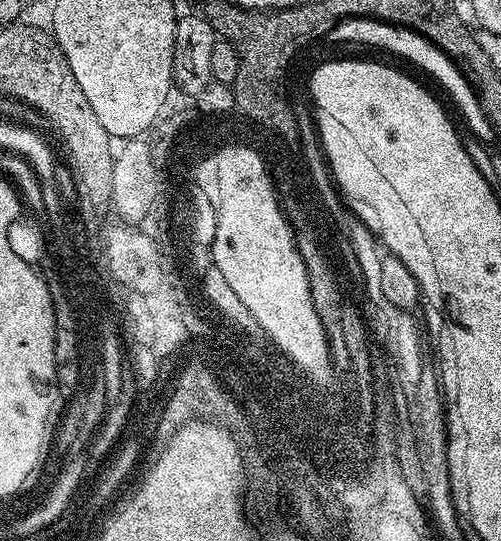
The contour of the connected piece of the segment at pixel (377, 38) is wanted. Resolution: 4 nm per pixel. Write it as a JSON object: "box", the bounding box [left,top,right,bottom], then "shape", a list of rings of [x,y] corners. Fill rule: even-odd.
{"box":[330,18,484,128],"shape":[[[343,18],[330,31],[333,43],[338,46],[358,46],[362,40],[362,32],[370,32],[370,40],[383,53],[395,52],[398,56],[403,56],[406,60],[411,60],[418,68],[423,68],[448,95],[454,99],[456,107],[462,111],[462,116],[471,124],[472,127],[478,128],[484,124],[482,107],[478,97],[470,83],[464,78],[464,74],[441,52],[431,40],[425,40],[418,32],[413,32],[410,28],[400,28],[397,24],[392,24],[384,20],[375,20],[373,18]]]}

